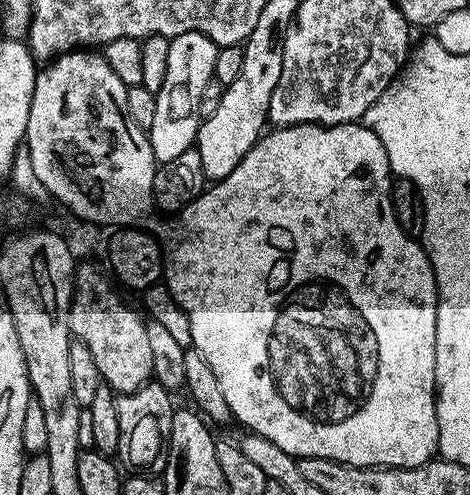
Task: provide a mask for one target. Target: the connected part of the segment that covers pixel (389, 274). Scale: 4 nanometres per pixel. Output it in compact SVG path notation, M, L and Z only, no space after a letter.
M351 123L348 125L284 125L271 128L263 132L258 142L236 163L236 171L228 175L222 181L213 182L195 201L185 205L182 212L173 218L174 226L170 234L164 240L164 284L176 299L176 303L188 315L188 323L192 327L192 345L204 355L208 367L212 367L212 375L216 375L216 383L220 383L220 391L228 402L230 416L236 422L246 425L249 432L256 435L264 435L264 439L272 439L276 447L288 451L288 455L297 457L319 457L320 459L332 459L345 465L364 465L367 467L397 467L411 469L417 465L423 465L425 461L435 460L438 453L438 420L436 419L436 403L434 402L436 390L436 307L438 306L438 284L434 278L434 268L425 248L415 238L406 236L405 231L394 214L390 187L392 174L388 155L384 151L384 143L376 139L376 135L367 125Z

